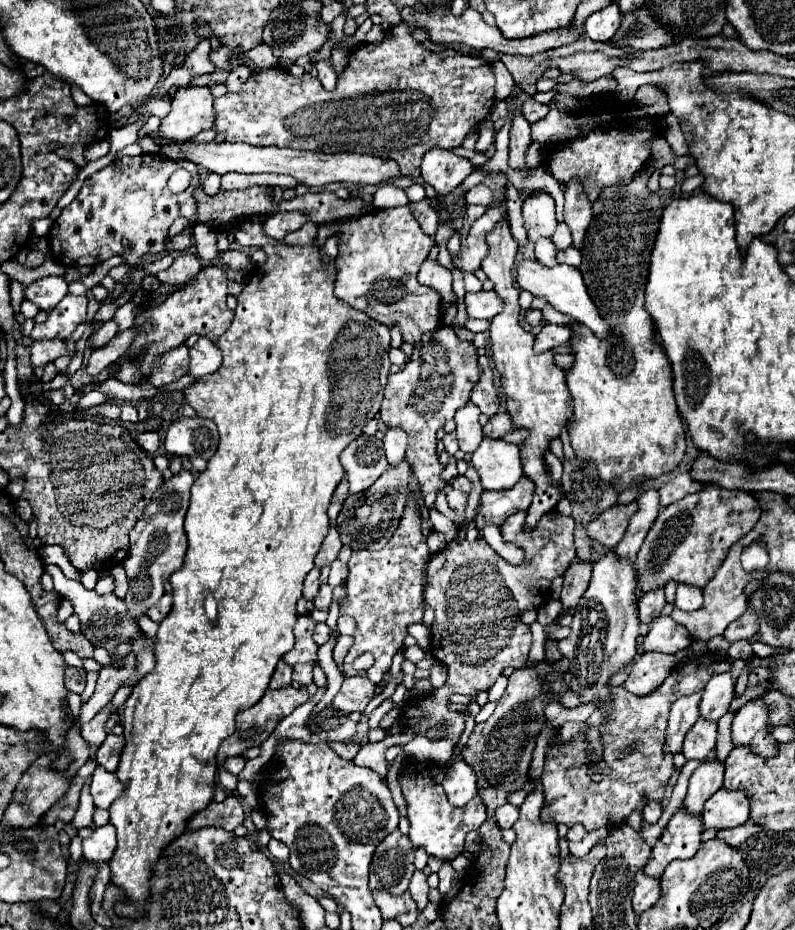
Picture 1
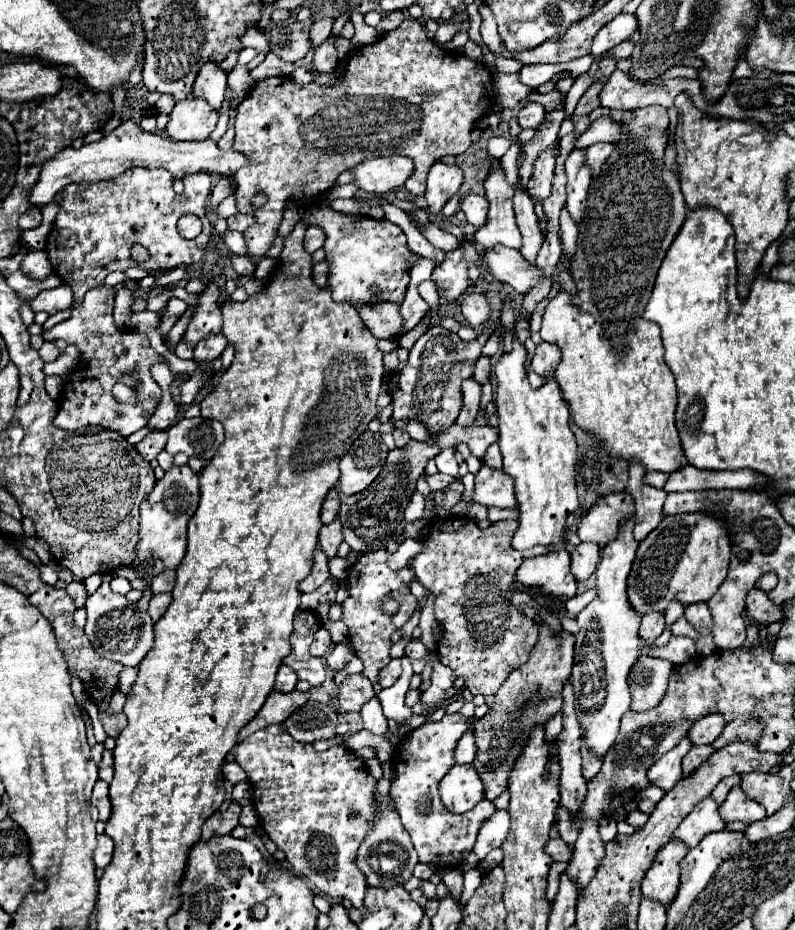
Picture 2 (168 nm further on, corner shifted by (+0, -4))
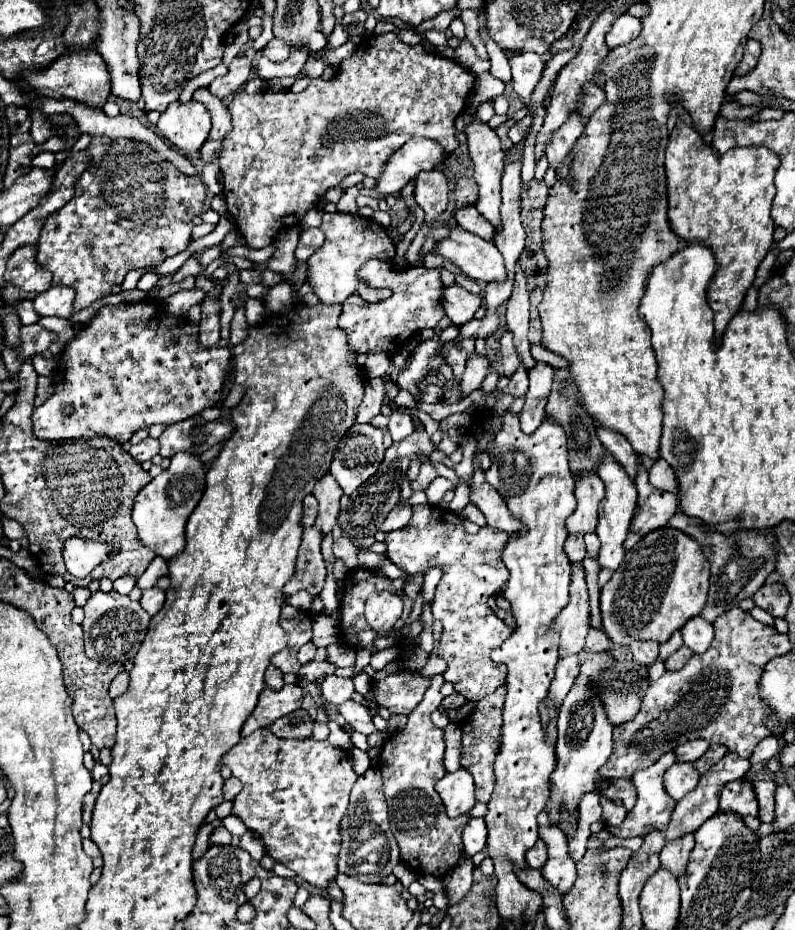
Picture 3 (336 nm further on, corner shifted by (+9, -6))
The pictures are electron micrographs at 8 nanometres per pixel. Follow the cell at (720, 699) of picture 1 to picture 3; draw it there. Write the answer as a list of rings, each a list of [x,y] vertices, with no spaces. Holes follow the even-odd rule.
[[[692,740],[692,742],[680,744],[674,750],[676,762],[696,762],[706,750],[708,750],[708,742],[702,742],[702,740]]]

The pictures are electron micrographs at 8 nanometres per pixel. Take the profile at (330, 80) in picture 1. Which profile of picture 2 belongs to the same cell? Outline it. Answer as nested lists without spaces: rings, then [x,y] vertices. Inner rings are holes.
[[[333,38],[325,40],[317,50],[315,50],[315,56],[313,56],[313,68],[317,74],[333,74],[337,70],[337,50],[333,46]]]

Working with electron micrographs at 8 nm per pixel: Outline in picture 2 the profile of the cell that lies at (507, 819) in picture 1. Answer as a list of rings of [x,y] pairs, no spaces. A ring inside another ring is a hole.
[[[497,810],[489,820],[485,820],[477,836],[477,842],[473,846],[473,852],[477,854],[479,860],[483,860],[491,850],[499,848],[505,842],[509,834],[509,824],[511,824],[511,816],[507,810]]]

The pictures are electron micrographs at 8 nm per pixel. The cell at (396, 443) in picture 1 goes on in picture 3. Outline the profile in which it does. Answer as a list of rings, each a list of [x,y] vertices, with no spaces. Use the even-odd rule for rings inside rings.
[[[392,412],[390,424],[388,424],[388,432],[390,432],[390,436],[392,436],[394,442],[406,438],[408,434],[412,434],[412,430],[414,430],[412,428],[412,418],[408,414],[404,414],[404,412]]]

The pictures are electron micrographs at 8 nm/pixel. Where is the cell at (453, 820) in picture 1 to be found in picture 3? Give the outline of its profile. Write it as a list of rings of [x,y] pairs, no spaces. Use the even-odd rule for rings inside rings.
[[[432,676],[432,684],[426,690],[424,700],[408,714],[408,724],[404,730],[384,742],[378,760],[388,802],[390,830],[398,842],[400,858],[410,864],[412,870],[420,874],[434,874],[436,878],[444,878],[462,858],[462,830],[470,819],[468,814],[464,814],[458,820],[450,820],[438,792],[434,790],[434,784],[444,776],[444,740],[442,730],[432,724],[430,714],[438,710],[444,700],[440,694],[442,684],[442,676]]]

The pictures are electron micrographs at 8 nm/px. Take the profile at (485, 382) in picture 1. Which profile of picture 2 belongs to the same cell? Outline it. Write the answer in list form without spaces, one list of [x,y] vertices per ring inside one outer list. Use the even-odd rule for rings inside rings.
[[[481,356],[475,364],[475,382],[485,384],[489,380],[489,376],[491,376],[491,362],[489,362],[489,358]]]

